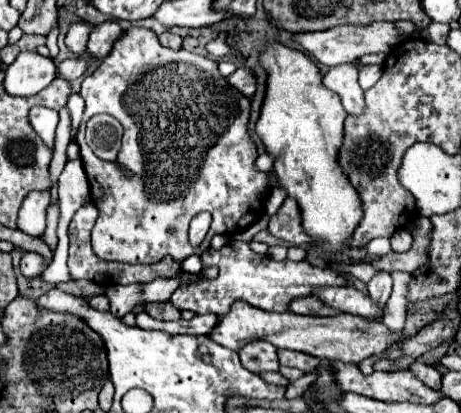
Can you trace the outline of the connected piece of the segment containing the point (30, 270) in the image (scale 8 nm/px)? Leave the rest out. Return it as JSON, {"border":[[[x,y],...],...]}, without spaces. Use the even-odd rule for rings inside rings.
{"border":[[[26,251],[22,261],[20,261],[20,271],[22,275],[26,277],[36,277],[42,273],[42,269],[46,269],[46,261],[38,255],[38,253],[32,253],[32,251]]]}

